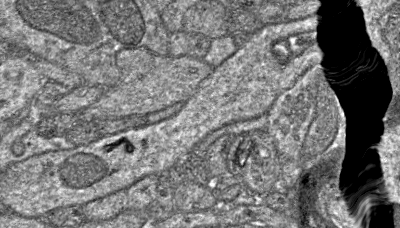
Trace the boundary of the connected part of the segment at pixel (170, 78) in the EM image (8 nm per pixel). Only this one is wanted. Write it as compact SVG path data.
M146 47L120 50L116 55L116 63L122 72L120 81L105 88L97 101L81 111L80 119L148 115L159 111L179 100L188 99L214 68L204 58L192 54L160 55Z

